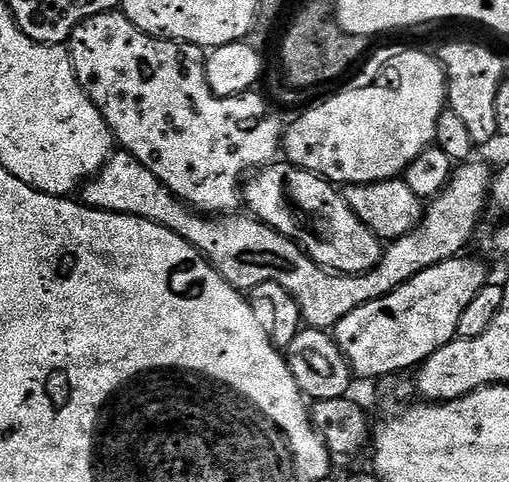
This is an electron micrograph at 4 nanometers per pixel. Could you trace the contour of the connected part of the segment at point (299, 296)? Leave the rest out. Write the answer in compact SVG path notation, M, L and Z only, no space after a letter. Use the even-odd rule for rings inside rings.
M123 150L113 151L112 157L100 167L100 171L83 185L83 203L90 208L97 208L103 212L114 214L126 214L146 218L158 226L166 226L166 230L174 230L178 238L186 238L190 246L194 246L204 255L204 259L218 270L221 278L232 288L240 289L241 293L247 294L254 286L262 286L263 283L276 282L294 298L294 302L300 307L300 319L307 327L319 328L321 330L332 330L350 310L358 310L358 306L366 306L366 302L374 302L378 298L390 295L398 286L402 286L410 278L414 278L422 270L434 266L438 262L457 259L460 252L472 240L476 227L480 224L480 215L484 208L489 207L490 193L492 190L493 169L488 169L484 164L477 162L464 162L453 171L448 180L448 185L436 195L423 209L420 217L420 225L410 234L391 241L383 249L380 257L379 268L373 268L370 272L363 272L361 276L346 276L338 272L329 272L328 269L320 267L298 245L290 238L286 238L278 230L274 230L268 224L263 224L248 214L224 214L219 218L213 218L208 214L201 214L188 207L176 197L170 189L154 178L134 154Z

